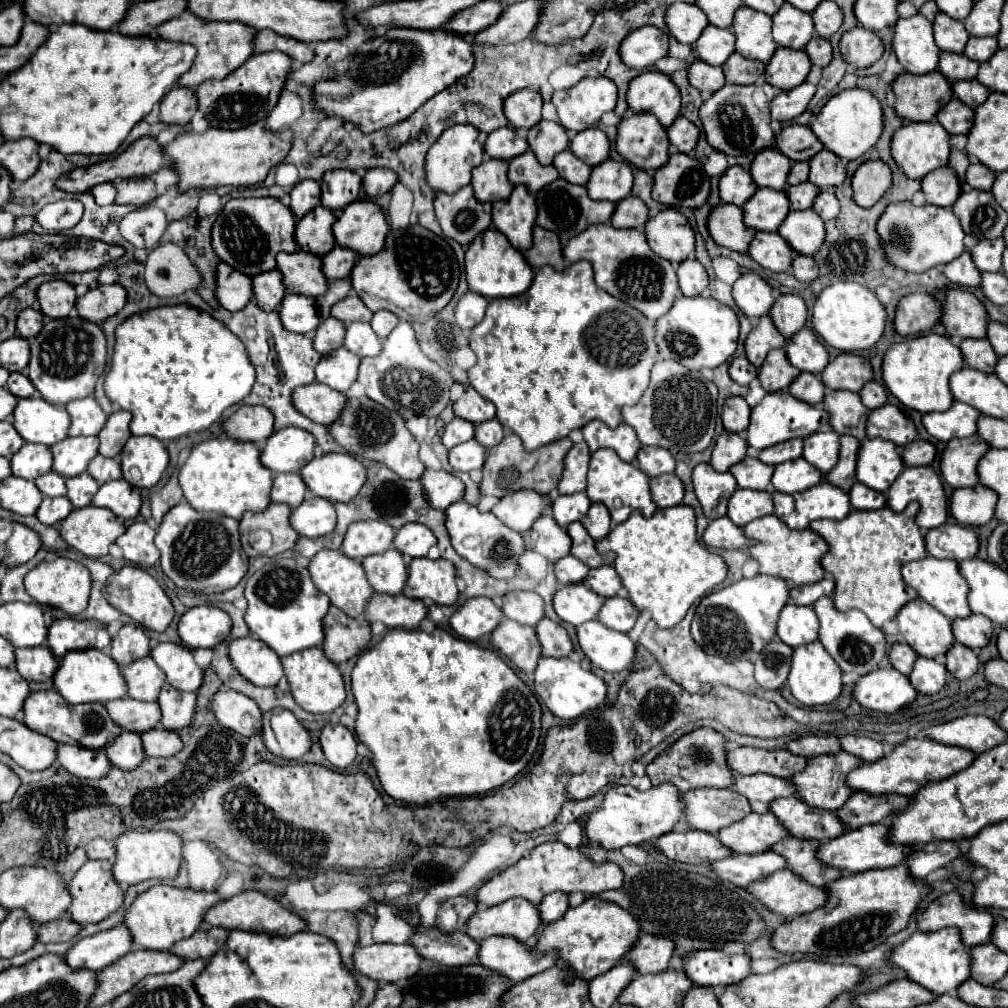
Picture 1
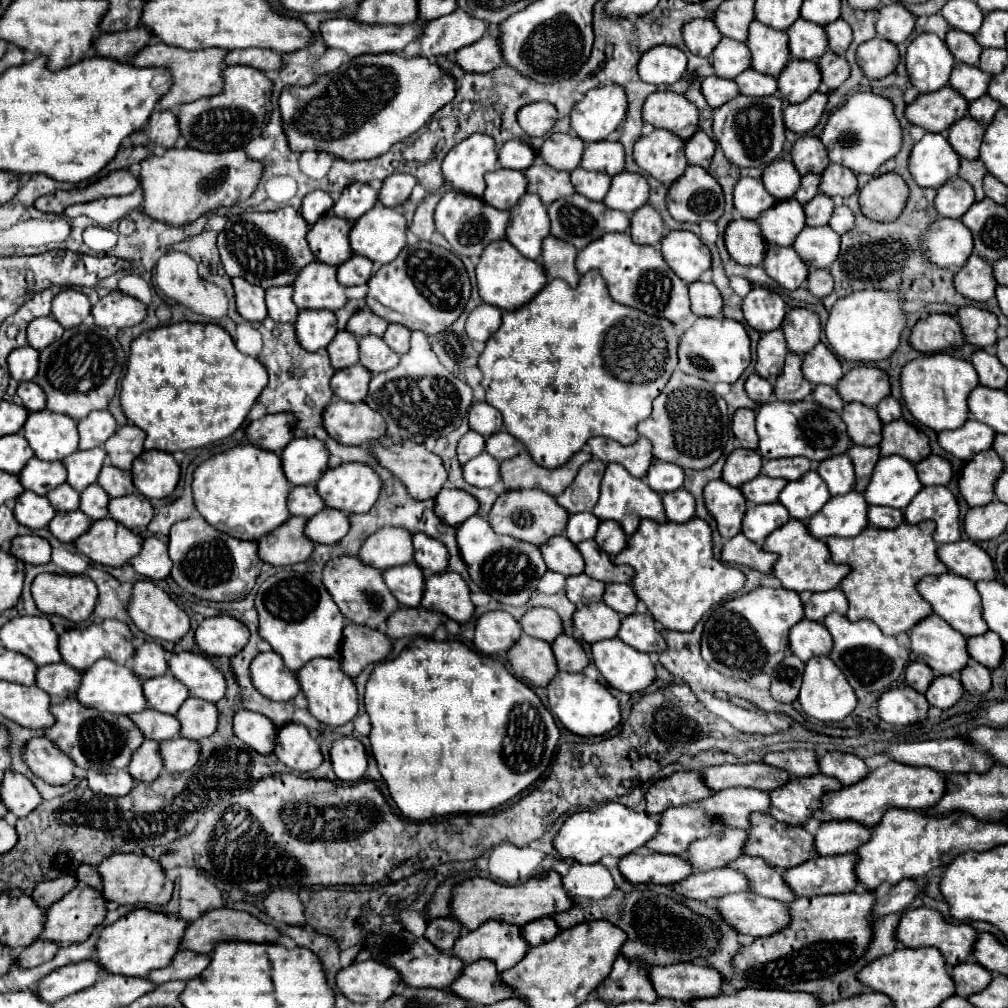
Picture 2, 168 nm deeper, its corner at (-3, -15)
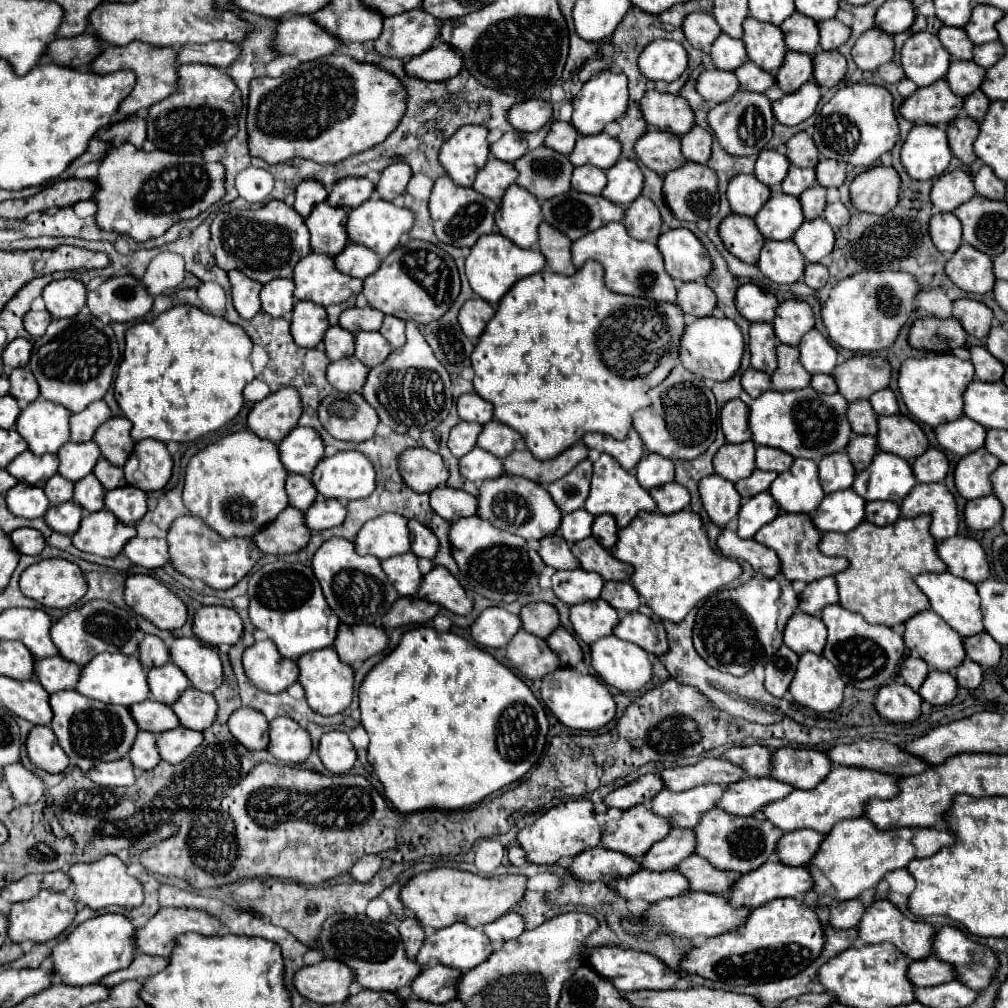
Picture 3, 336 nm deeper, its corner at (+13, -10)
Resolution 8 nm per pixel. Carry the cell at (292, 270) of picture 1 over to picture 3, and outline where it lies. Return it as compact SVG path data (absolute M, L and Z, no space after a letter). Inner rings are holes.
M308 253L294 267L294 297L328 307L352 297L350 275L336 271L334 257Z

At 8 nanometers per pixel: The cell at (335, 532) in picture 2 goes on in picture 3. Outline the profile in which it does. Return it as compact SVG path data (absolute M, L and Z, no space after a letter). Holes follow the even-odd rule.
M318 497L316 503L304 513L306 525L310 531L322 531L322 529L332 529L346 519L346 507L336 501L336 499L324 499Z

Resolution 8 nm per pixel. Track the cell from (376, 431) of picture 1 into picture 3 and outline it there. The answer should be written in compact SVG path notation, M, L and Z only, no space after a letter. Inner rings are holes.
M412 447L400 457L400 475L416 493L430 493L446 483L448 467L438 453L424 447Z

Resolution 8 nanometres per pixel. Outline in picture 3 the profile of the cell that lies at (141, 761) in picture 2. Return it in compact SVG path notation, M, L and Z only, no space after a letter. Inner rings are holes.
M138 731L138 737L128 753L136 769L152 769L156 767L162 759L156 749L156 735L150 731Z

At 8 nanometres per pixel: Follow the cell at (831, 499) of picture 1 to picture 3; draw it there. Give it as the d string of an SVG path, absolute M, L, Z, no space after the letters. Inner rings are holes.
M852 489L836 491L824 497L820 507L812 513L812 519L822 533L848 533L864 521L864 505L866 501Z

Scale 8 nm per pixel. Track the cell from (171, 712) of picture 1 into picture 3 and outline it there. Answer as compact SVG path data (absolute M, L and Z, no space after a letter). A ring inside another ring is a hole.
M194 687L186 689L182 697L172 705L174 713L180 719L180 725L194 729L194 731L204 731L208 729L214 719L216 719L216 699L212 693L196 691Z

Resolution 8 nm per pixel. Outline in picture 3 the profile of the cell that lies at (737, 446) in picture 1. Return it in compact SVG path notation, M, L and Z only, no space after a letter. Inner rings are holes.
M746 441L740 445L732 445L732 443L722 445L714 457L714 469L720 477L732 483L752 475L752 471L756 469L754 443Z

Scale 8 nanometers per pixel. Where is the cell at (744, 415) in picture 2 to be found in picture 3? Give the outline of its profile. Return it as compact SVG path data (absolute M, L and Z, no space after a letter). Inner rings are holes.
M732 399L722 407L720 423L728 443L744 443L752 439L752 431L748 427L748 405L740 399Z

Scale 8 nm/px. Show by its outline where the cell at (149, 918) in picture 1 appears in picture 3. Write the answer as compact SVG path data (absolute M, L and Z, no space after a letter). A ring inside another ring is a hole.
M104 913L80 923L66 939L62 939L50 953L52 957L52 975L58 977L64 985L92 985L98 983L104 975L128 967L136 955L136 945L132 941L134 925L124 915Z

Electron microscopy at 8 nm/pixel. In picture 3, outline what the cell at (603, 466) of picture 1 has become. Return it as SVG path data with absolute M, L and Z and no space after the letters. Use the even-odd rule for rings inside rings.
M602 453L600 459L594 463L592 489L590 489L590 497L586 499L586 511L590 511L592 515L610 513L616 517L618 527L626 527L636 517L638 511L656 511L656 503L650 497L650 493L644 487L640 487L640 483L632 473L622 469L614 457Z

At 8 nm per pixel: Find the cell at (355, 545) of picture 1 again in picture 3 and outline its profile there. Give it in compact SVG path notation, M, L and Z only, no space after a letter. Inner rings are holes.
M384 513L368 521L356 535L356 551L360 555L376 555L388 559L410 551L408 521L396 513Z

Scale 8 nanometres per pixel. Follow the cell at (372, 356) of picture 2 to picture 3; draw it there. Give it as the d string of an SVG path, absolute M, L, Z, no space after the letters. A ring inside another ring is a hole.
M360 331L356 335L356 351L354 355L366 365L366 367L376 367L380 365L390 353L392 353L392 345L380 335L380 333L366 333L366 331Z

